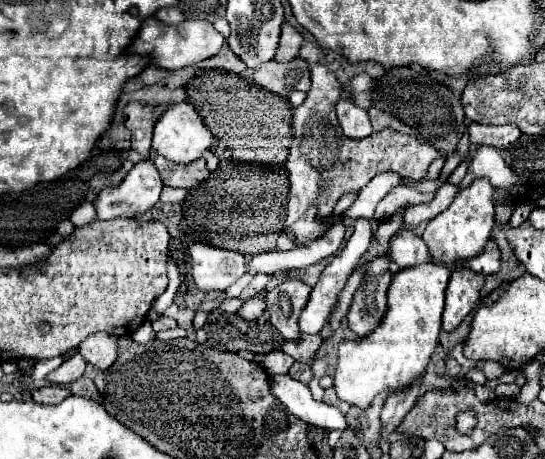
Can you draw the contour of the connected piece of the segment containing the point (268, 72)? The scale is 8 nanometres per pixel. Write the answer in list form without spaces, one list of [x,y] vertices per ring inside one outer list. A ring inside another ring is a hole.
[[[294,58],[288,64],[262,64],[262,68],[252,72],[252,76],[256,84],[278,96],[288,96],[294,90],[306,92],[310,88],[310,66],[302,58]]]

